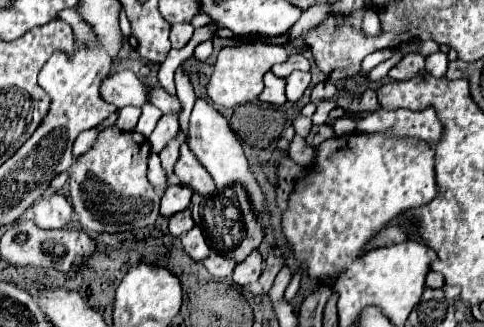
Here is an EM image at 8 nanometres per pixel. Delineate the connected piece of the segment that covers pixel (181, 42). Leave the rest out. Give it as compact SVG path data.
M172 25L172 29L170 29L172 47L176 49L184 47L188 43L188 39L192 37L192 31L194 31L192 25Z

